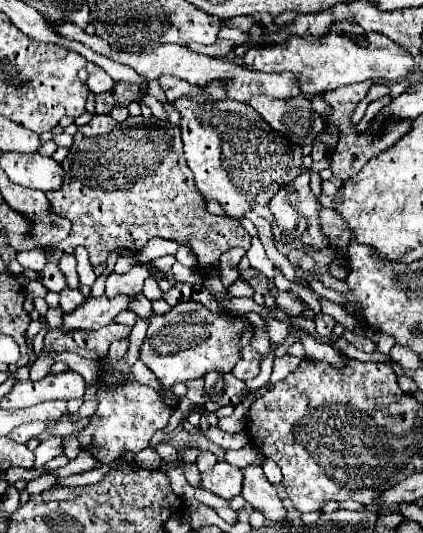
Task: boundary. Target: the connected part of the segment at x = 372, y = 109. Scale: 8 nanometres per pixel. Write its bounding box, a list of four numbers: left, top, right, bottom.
[356,95,392,132]

